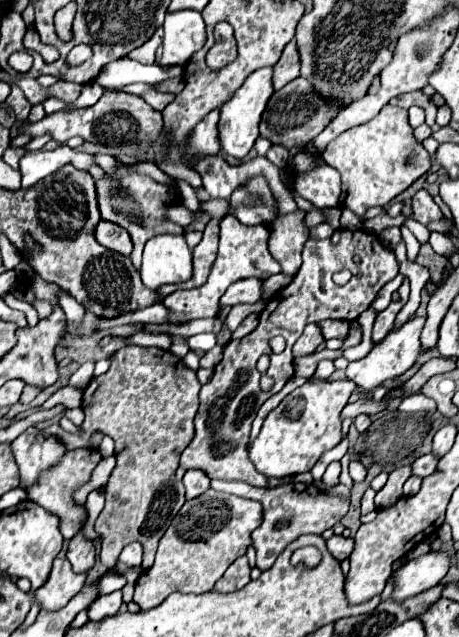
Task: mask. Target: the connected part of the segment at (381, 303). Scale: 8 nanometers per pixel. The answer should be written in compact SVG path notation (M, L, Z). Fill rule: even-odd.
M398 274L395 279L387 283L377 294L377 297L371 304L371 307L379 313L383 311L392 301L392 294L394 291L397 291L403 282L404 276Z

